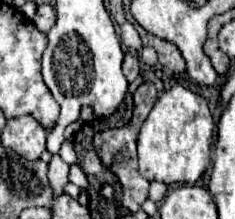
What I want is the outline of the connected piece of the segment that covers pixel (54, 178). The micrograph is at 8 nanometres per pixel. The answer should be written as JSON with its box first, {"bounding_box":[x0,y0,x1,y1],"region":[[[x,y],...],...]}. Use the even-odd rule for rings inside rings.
{"bounding_box":[48,154,70,196],"region":[[[58,154],[52,156],[50,170],[48,170],[48,180],[50,180],[50,186],[54,188],[56,196],[60,196],[64,192],[64,186],[68,184],[68,168],[70,166]]]}

